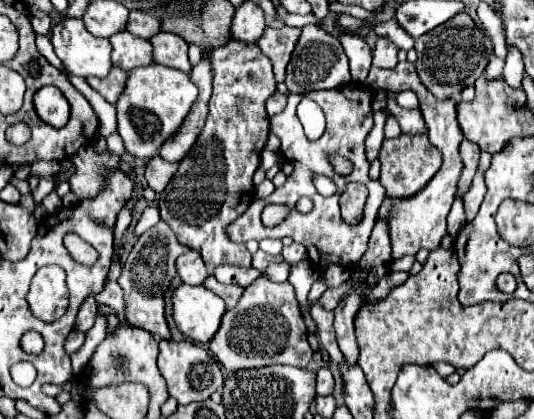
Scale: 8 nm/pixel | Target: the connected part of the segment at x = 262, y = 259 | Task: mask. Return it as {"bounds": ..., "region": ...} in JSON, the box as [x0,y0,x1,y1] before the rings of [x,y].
{"bounds":[253,249,284,271],"region":[[[259,249],[259,251],[253,255],[253,267],[255,267],[255,269],[259,269],[259,271],[263,271],[269,263],[280,263],[283,260],[284,259],[281,254],[271,256],[267,255],[267,253],[263,253],[263,251]]]}

